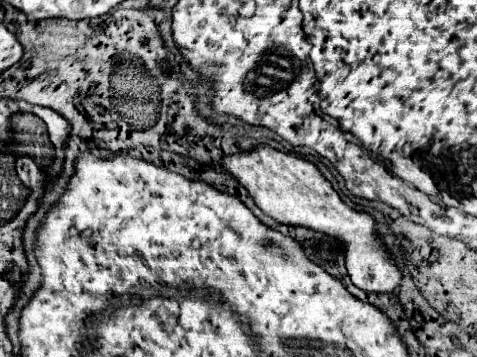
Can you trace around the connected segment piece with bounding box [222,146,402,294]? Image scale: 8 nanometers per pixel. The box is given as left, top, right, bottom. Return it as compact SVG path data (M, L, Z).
M258 146L252 152L238 152L222 160L222 166L250 192L256 206L274 220L290 226L304 226L332 238L340 238L346 254L346 270L354 286L364 292L394 292L400 286L402 274L392 264L386 248L372 232L374 220L364 212L348 208L334 192L320 170L304 158Z

